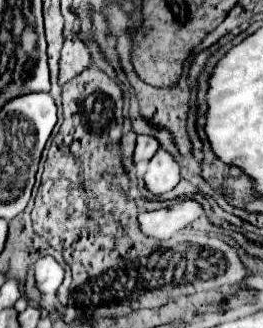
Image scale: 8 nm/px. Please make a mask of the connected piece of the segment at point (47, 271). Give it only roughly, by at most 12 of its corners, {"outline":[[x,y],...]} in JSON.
{"outline":[[45,255],[35,263],[41,293],[53,295],[63,283],[65,269],[55,257]]}

